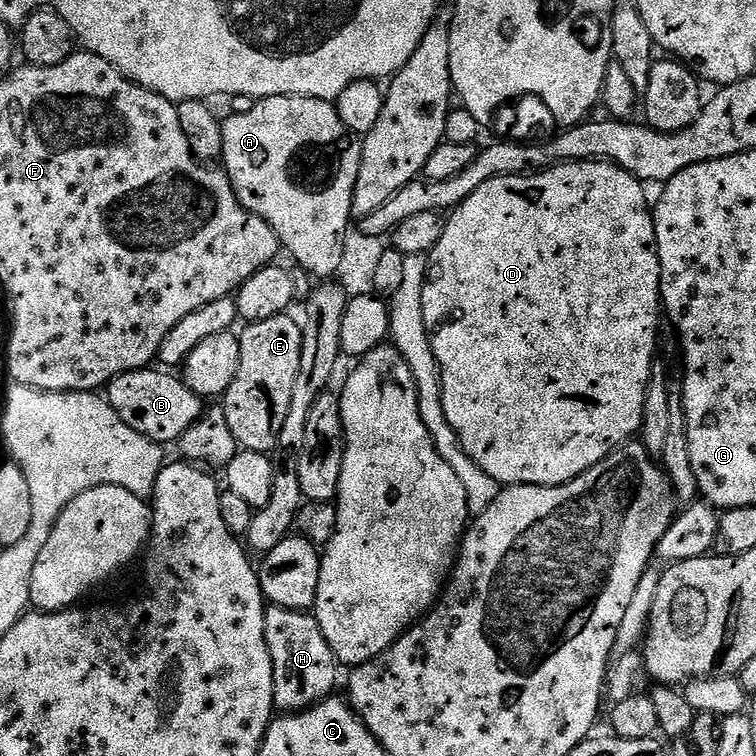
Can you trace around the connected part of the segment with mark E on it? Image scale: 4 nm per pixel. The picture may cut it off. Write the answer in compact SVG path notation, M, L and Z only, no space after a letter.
M285 314L266 318L262 322L248 324L245 332L239 333L238 374L223 394L222 407L226 414L226 422L230 422L230 434L234 434L237 445L243 451L271 453L279 445L286 414L290 414L290 394L294 394L294 378L298 378L298 366L302 362L304 341L301 321L291 320L290 317L291 315Z

